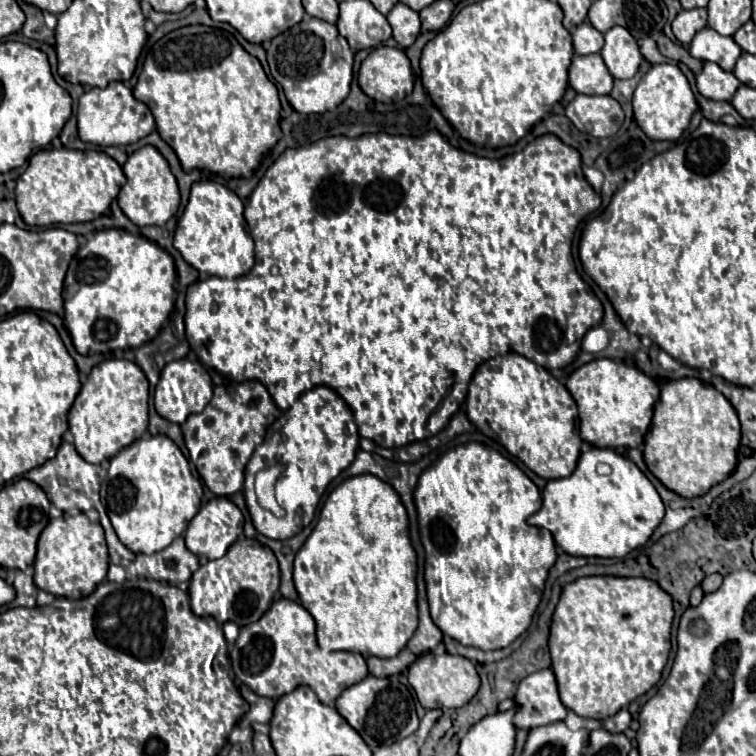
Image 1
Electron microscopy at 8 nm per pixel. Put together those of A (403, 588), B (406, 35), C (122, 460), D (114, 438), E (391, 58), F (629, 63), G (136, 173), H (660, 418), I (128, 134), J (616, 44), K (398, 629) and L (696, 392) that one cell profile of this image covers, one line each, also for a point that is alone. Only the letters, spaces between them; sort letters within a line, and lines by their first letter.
A K
B
C
D
E
F J
G
H L
I

